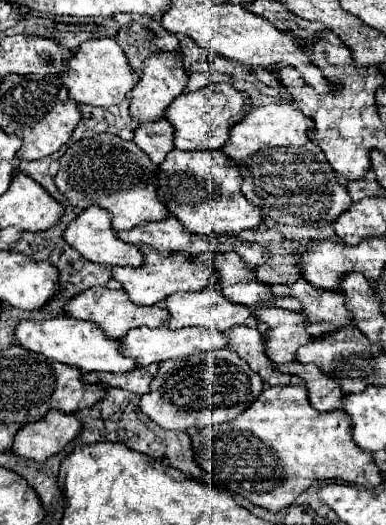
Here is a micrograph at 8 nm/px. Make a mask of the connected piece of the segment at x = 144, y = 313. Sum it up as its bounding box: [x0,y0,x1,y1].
[66,287,168,339]

